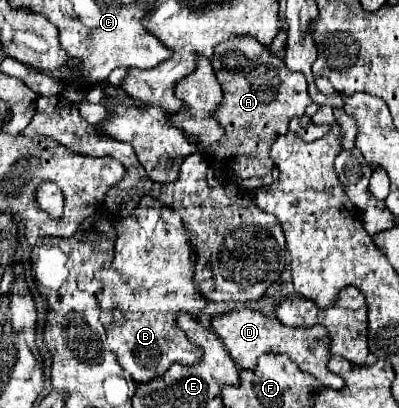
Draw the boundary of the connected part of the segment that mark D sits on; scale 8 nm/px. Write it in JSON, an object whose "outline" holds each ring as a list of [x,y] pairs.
{"outline":[[[239,308],[239,310],[231,310],[227,314],[213,316],[211,328],[223,338],[227,352],[231,354],[231,358],[241,368],[255,368],[257,358],[261,354],[273,350],[273,352],[287,354],[291,360],[295,360],[299,364],[301,370],[313,374],[323,386],[329,386],[329,388],[341,388],[343,386],[343,380],[339,380],[339,376],[335,376],[327,370],[327,360],[329,360],[327,346],[329,346],[329,342],[327,342],[327,332],[323,326],[287,328],[277,318],[269,318],[257,310]]]}

